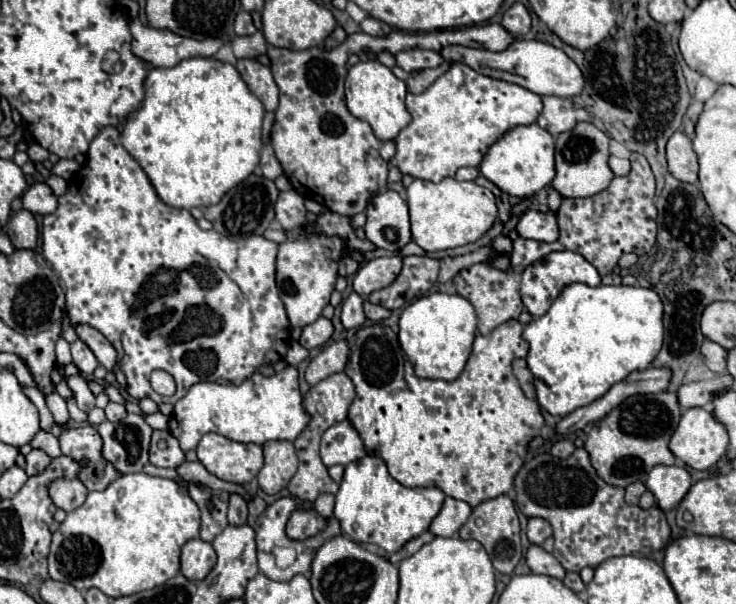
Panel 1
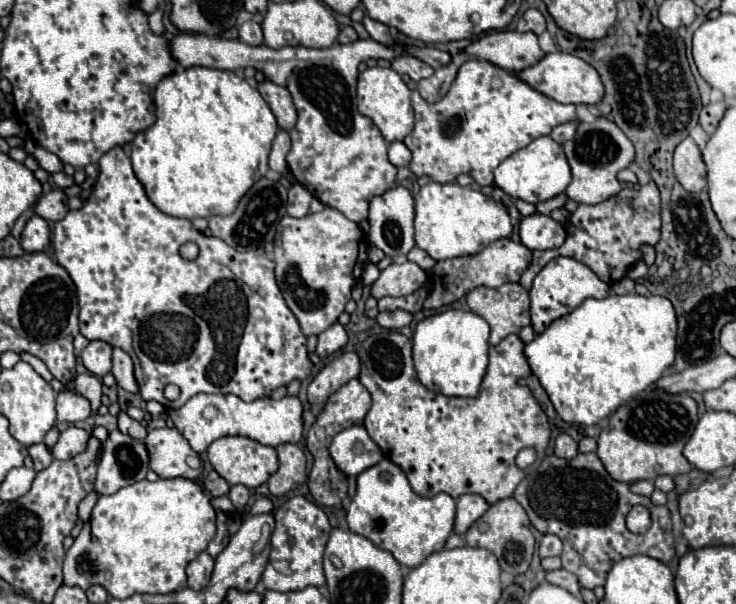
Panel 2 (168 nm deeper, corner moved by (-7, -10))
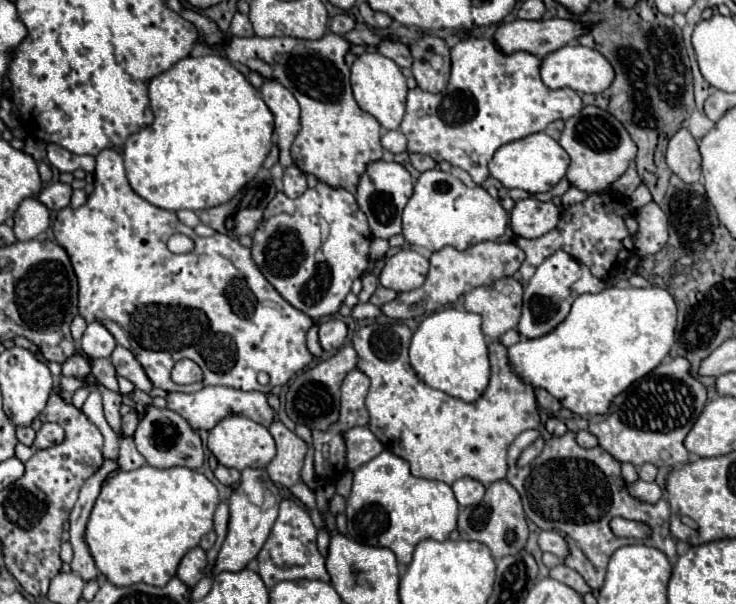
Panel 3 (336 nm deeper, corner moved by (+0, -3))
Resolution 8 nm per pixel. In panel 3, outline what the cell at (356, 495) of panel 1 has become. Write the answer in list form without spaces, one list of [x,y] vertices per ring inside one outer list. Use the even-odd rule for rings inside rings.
[[[389,450],[353,472],[353,488],[347,498],[347,536],[359,544],[393,550],[399,564],[411,562],[413,550],[423,538],[447,540],[457,526],[457,516],[459,504],[449,484],[415,478],[407,460]]]

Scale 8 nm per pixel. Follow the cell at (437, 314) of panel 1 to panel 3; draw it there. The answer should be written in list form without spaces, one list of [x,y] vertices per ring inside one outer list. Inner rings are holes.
[[[455,308],[429,314],[411,338],[409,360],[427,386],[463,402],[475,402],[485,392],[491,376],[489,352],[481,332],[481,316]]]

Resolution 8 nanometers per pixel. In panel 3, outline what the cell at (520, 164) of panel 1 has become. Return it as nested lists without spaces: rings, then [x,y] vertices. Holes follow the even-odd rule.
[[[537,132],[527,138],[501,146],[495,152],[493,160],[489,162],[489,172],[505,188],[521,188],[527,190],[529,194],[535,194],[535,192],[549,192],[565,176],[567,166],[569,166],[569,156],[561,148],[561,144],[551,136],[547,136],[545,132]]]

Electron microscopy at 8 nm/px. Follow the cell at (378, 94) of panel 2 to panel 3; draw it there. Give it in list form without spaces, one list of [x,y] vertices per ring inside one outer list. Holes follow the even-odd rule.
[[[379,52],[361,54],[351,66],[351,86],[353,86],[355,100],[363,112],[375,116],[385,130],[399,128],[405,114],[405,98],[409,88],[405,76],[401,74],[401,68],[393,60],[381,56]]]

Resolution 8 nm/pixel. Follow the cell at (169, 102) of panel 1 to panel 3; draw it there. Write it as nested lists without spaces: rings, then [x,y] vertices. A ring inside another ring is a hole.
[[[207,54],[179,60],[171,70],[149,82],[149,100],[155,122],[129,136],[123,146],[123,158],[131,188],[153,206],[177,212],[183,208],[203,210],[225,204],[247,180],[255,178],[273,146],[271,110],[263,102],[259,90],[253,88],[225,56]]]

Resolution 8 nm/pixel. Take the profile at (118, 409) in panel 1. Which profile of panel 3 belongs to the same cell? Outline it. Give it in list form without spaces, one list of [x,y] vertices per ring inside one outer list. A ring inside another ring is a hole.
[[[137,410],[127,412],[127,414],[123,416],[123,434],[133,436],[133,432],[135,432],[135,428],[137,428],[137,424],[139,424],[139,412],[137,412]]]

